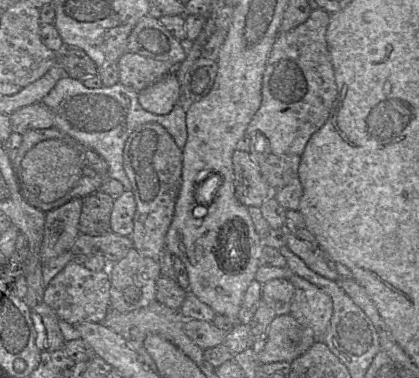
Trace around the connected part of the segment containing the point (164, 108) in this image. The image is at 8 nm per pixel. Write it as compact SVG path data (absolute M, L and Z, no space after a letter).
M172 71L138 93L140 105L148 112L168 114L180 98L180 82Z

